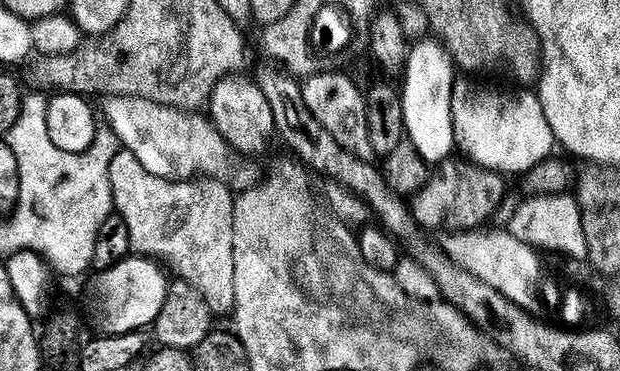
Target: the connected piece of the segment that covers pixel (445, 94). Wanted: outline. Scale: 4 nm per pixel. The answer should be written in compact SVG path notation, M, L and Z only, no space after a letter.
M430 40L423 41L420 45L412 44L407 54L407 82L403 85L403 93L401 92L403 128L406 140L410 141L424 161L442 163L457 149L451 114L451 91L457 80L457 69L438 40Z

